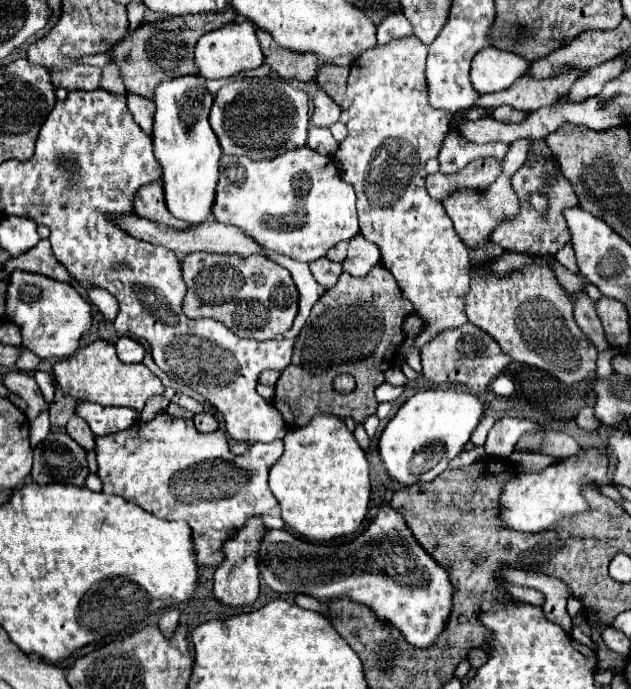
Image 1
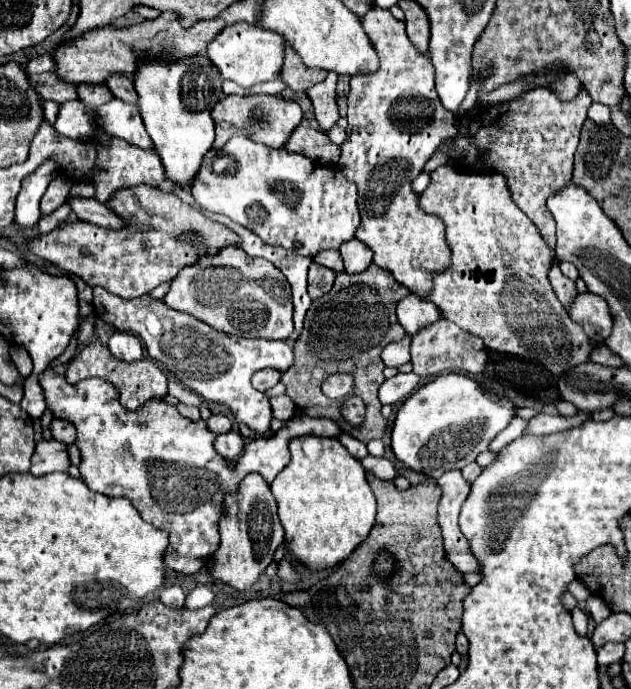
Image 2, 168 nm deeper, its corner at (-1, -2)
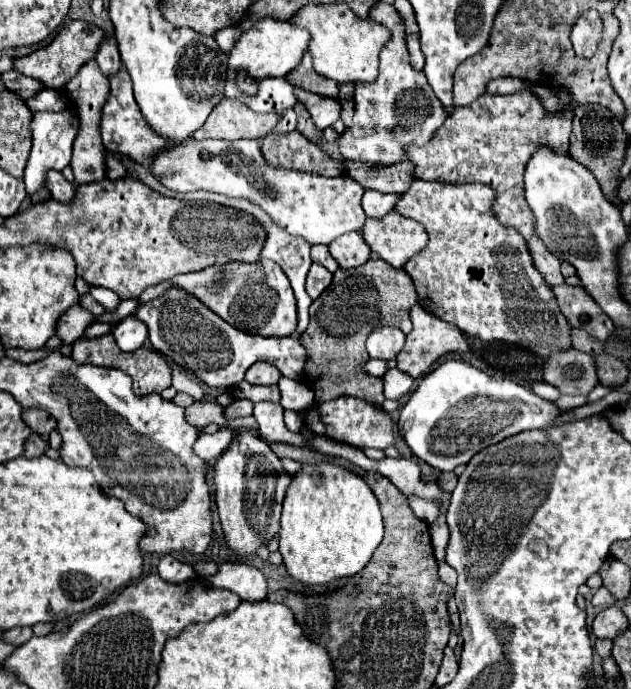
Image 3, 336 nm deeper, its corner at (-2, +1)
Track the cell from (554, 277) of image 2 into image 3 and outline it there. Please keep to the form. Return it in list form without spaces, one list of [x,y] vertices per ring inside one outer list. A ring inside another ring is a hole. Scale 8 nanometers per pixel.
[[[526,89],[514,95],[484,93],[466,107],[454,107],[452,115],[424,147],[408,147],[408,159],[416,165],[418,179],[442,179],[448,183],[480,181],[492,185],[498,193],[494,203],[496,217],[500,223],[522,233],[536,269],[550,285],[564,283],[564,277],[560,275],[560,259],[542,243],[542,239],[538,239],[538,235],[534,235],[534,215],[530,215],[530,207],[526,207],[522,179],[526,163],[538,151],[538,147],[550,147],[552,151],[568,153],[572,117],[574,113],[570,107],[558,113],[546,111],[542,99]]]

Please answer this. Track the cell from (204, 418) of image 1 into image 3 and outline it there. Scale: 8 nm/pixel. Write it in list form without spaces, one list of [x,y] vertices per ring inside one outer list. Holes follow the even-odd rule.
[[[236,399],[232,405],[228,405],[224,409],[224,417],[228,421],[238,419],[238,417],[248,417],[248,415],[252,415],[252,407],[254,407],[252,401],[248,401],[248,399]]]

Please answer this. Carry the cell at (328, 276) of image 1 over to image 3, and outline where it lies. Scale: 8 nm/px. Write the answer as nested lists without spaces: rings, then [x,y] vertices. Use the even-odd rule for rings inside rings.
[[[312,263],[306,279],[306,293],[310,295],[310,299],[316,299],[330,283],[332,283],[332,273],[326,267]]]

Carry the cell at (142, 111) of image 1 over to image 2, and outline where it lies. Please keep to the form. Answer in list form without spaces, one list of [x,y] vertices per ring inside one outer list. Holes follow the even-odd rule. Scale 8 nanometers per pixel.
[[[109,74],[105,80],[105,86],[113,92],[115,98],[121,98],[123,102],[137,104],[137,92],[133,90],[133,80],[123,74]]]

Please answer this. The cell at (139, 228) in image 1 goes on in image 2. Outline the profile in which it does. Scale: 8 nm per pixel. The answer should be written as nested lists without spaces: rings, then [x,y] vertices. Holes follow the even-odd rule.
[[[67,196],[65,204],[71,206],[75,216],[79,220],[105,226],[105,228],[119,228],[123,222],[117,218],[105,204],[101,204],[97,198],[81,198],[81,196]]]

